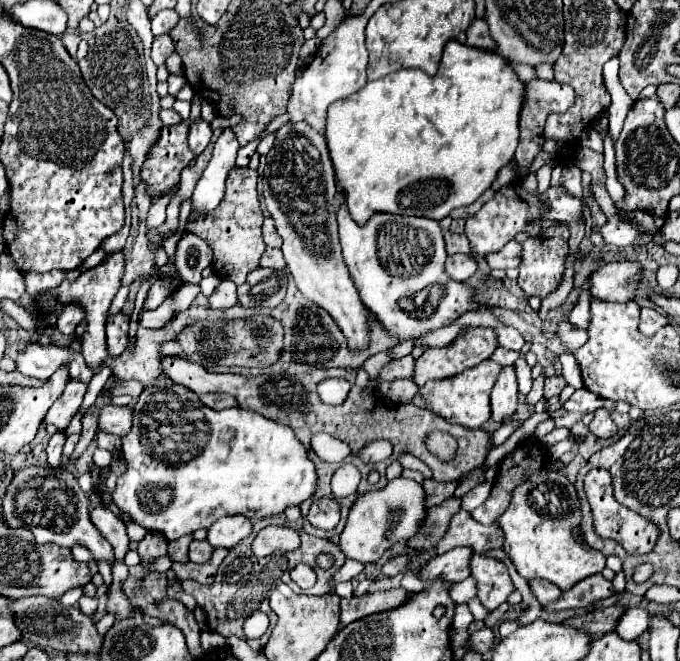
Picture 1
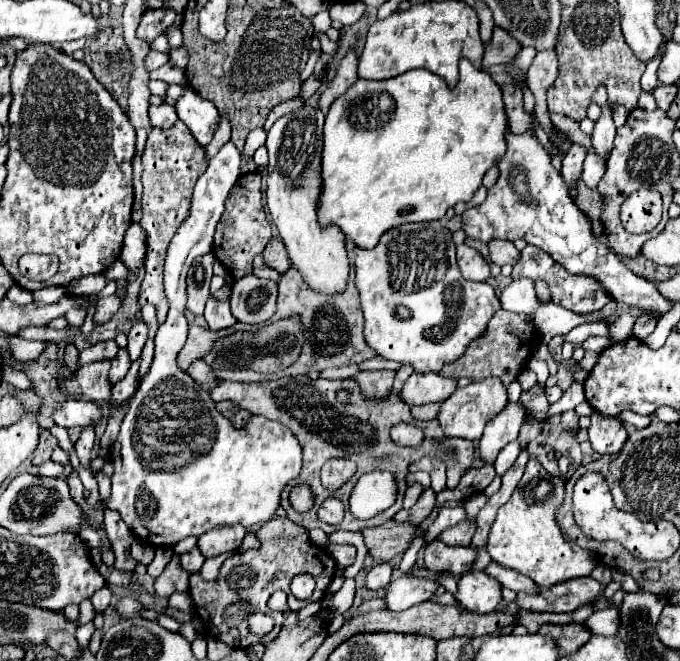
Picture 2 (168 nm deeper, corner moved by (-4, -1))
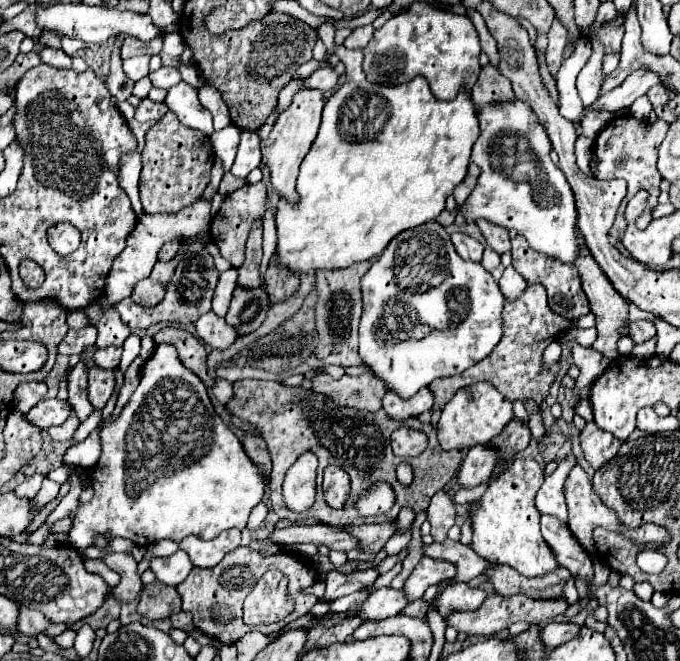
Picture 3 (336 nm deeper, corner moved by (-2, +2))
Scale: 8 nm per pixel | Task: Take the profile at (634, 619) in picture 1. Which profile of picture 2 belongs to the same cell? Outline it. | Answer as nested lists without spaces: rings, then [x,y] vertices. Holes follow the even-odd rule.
[[[608,608],[608,610],[594,610],[594,614],[586,620],[586,626],[592,630],[592,634],[602,636],[618,636],[620,632],[620,610]]]

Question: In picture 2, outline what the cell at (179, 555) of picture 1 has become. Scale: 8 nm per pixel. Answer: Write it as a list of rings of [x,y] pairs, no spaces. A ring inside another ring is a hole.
[[[174,552],[172,560],[166,564],[164,572],[162,572],[162,574],[156,578],[156,582],[154,582],[154,588],[156,588],[156,594],[158,594],[158,596],[168,598],[168,596],[170,596],[172,592],[176,592],[176,590],[180,590],[180,592],[188,590],[190,572],[186,572],[186,570],[180,568],[180,566],[182,566],[182,564],[180,564],[180,554]]]

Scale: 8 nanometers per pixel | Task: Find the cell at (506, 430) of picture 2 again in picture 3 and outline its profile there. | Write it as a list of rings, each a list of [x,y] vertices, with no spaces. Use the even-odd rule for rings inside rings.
[[[474,445],[474,449],[470,449],[458,469],[458,485],[462,489],[468,487],[476,487],[482,485],[490,479],[492,471],[494,471],[494,463],[496,463],[496,453],[490,447],[482,447],[482,445]]]

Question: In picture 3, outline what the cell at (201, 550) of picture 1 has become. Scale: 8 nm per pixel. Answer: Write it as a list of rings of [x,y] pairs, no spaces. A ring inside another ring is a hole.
[[[176,551],[174,555],[164,557],[164,559],[154,557],[150,563],[150,569],[154,571],[158,581],[162,581],[164,585],[176,587],[178,583],[182,583],[188,577],[188,573],[192,571],[192,565],[190,565],[190,559],[186,557],[186,553]]]

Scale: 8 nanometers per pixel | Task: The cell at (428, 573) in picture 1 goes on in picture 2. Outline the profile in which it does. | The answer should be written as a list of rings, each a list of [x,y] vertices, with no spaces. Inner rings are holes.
[[[412,574],[396,576],[386,588],[386,606],[394,612],[410,608],[414,604],[430,600],[438,586],[438,578],[416,578]]]

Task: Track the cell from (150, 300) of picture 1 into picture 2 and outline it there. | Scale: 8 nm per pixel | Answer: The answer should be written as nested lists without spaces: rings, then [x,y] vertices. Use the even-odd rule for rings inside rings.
[[[138,320],[128,332],[128,352],[130,352],[132,360],[136,360],[140,356],[146,340],[148,340],[148,324],[144,320]]]

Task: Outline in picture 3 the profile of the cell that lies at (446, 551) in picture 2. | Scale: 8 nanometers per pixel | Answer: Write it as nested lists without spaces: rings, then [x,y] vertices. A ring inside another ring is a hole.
[[[424,557],[412,571],[412,575],[406,579],[402,591],[406,599],[412,603],[424,595],[424,591],[430,585],[440,585],[446,579],[452,579],[456,569],[448,565],[448,561],[430,561],[430,557]]]

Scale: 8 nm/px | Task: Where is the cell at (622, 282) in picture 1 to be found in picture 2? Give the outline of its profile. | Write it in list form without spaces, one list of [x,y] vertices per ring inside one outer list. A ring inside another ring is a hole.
[[[526,246],[520,252],[520,260],[514,264],[512,270],[512,278],[518,280],[518,276],[526,276],[530,280],[544,280],[550,288],[552,294],[552,302],[558,306],[564,306],[576,314],[590,314],[596,310],[602,310],[608,302],[612,302],[612,296],[608,296],[608,292],[602,288],[602,284],[590,276],[578,276],[578,274],[570,274],[564,266],[560,266],[558,262],[552,260],[552,256],[548,256],[544,250],[536,248],[536,246]]]

